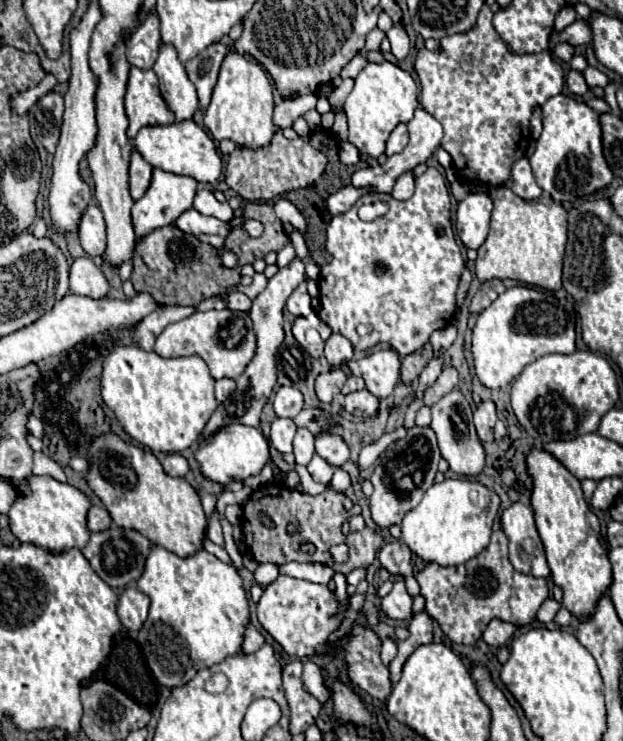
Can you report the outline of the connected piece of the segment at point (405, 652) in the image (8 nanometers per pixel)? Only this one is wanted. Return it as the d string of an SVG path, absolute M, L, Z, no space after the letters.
M422 611L422 613L418 613L418 615L412 617L412 623L410 623L408 631L410 631L410 637L406 641L398 643L398 655L396 655L396 659L388 667L390 675L392 675L392 683L396 683L400 679L402 665L412 655L412 651L418 649L424 643L432 643L433 620L430 619L430 615L426 611Z

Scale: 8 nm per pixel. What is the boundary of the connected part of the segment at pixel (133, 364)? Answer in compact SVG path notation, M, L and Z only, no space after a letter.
M116 347L106 357L102 399L114 411L124 431L154 453L180 453L188 449L218 407L214 379L200 355L164 359L140 347Z

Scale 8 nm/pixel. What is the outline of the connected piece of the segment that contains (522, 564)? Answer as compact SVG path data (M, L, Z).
M512 503L502 511L502 529L510 541L510 563L520 573L548 577L550 569L544 555L544 545L534 525L534 511L524 503Z

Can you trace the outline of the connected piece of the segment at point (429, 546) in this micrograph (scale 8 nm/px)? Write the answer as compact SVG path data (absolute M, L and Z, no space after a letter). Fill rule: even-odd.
M462 477L444 479L442 483L432 485L424 493L424 499L404 515L400 525L400 541L426 563L438 563L442 567L466 563L488 545L498 507L498 495L482 483Z

